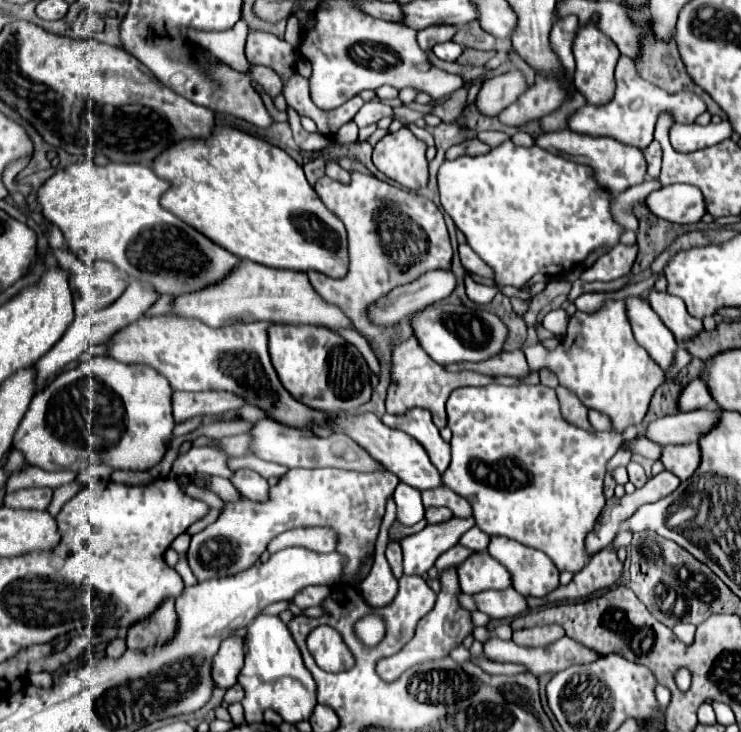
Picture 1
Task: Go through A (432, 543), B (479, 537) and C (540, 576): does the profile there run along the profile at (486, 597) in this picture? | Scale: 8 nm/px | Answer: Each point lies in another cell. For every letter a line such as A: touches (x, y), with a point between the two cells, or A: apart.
A: apart
B: apart
C: touches (518, 591)

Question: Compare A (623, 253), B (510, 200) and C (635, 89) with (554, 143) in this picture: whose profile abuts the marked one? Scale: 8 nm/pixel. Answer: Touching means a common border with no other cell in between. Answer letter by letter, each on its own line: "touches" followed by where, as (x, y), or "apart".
A: apart
B: touches (580, 163)
C: touches (606, 135)

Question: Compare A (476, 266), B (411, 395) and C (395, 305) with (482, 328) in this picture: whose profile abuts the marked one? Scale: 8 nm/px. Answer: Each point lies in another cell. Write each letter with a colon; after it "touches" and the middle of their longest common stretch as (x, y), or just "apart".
A: apart
B: touches (426, 351)
C: touches (422, 310)

